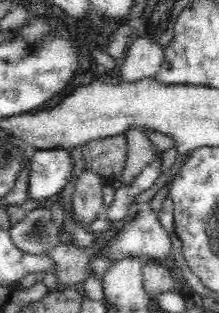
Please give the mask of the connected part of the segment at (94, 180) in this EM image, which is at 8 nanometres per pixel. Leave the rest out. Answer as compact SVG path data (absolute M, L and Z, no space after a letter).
M80 173L75 194L73 194L73 208L78 221L84 226L91 226L97 215L104 213L103 182L93 173Z

